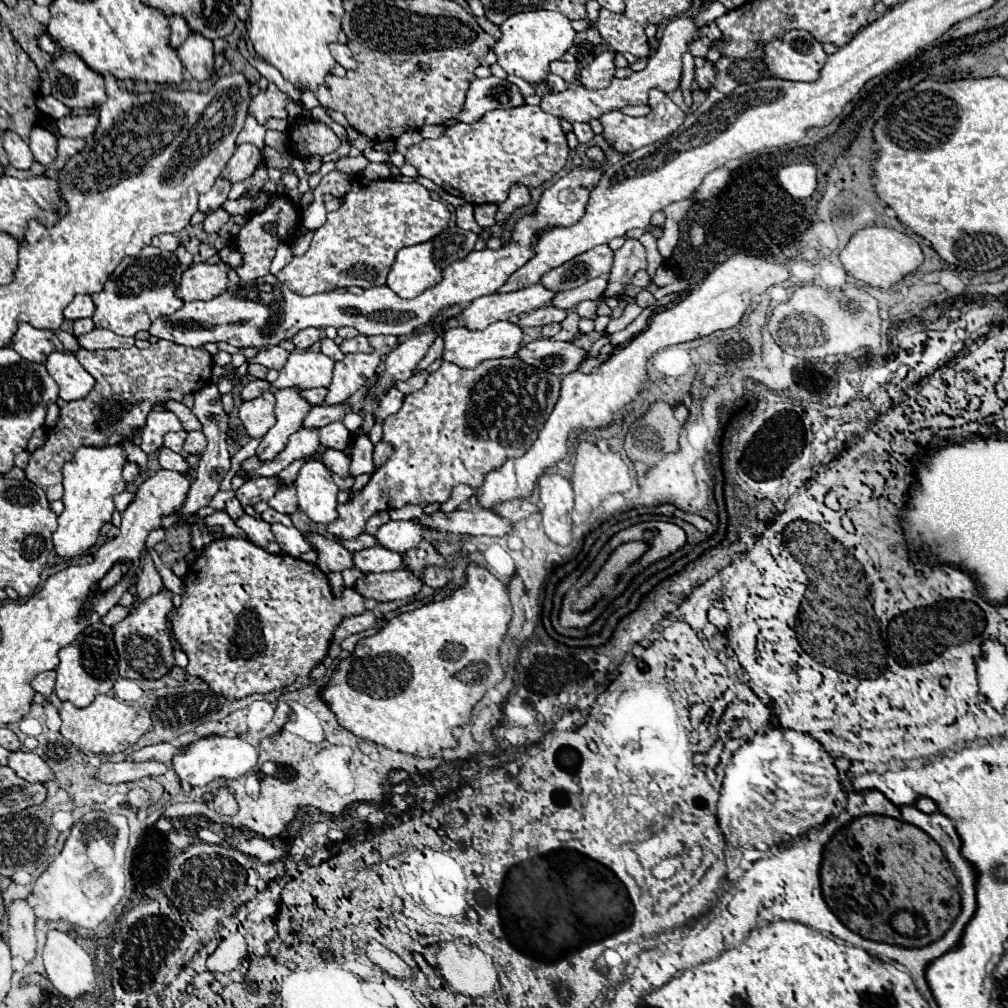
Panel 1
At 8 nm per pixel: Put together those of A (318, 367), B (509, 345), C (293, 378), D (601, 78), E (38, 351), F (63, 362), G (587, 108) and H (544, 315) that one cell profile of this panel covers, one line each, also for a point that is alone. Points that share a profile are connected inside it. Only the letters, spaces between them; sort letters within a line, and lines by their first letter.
A C
B
D
E
F
G
H

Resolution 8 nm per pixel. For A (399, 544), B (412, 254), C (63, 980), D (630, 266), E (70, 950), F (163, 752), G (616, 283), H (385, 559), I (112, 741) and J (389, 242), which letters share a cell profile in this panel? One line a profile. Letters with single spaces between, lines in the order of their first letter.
A
B
C E
D G
F
H
I
J

